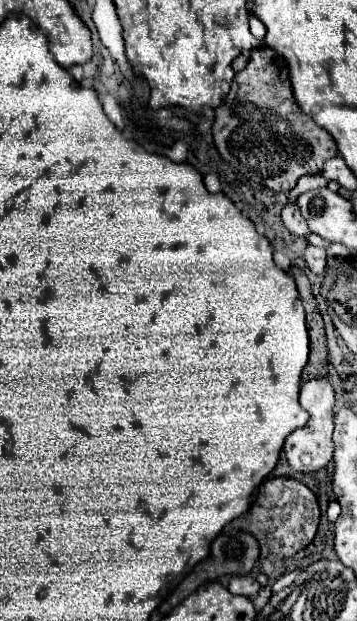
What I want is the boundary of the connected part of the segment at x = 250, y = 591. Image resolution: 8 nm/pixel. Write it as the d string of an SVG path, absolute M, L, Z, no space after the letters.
M236 575L230 579L230 585L228 585L230 593L236 593L236 595L246 595L246 597L256 597L256 593L260 591L260 583L256 579L252 579L250 575Z

